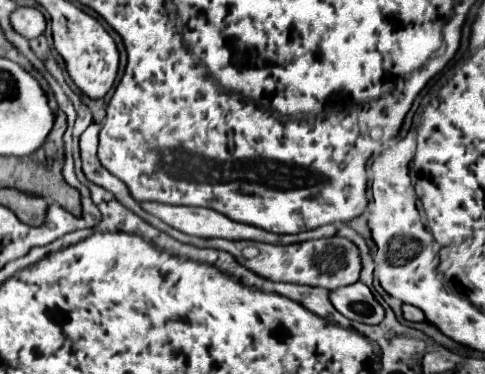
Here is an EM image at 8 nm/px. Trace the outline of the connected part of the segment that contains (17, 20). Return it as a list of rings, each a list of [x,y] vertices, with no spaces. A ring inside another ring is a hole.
[[[28,6],[16,8],[12,12],[10,20],[12,20],[14,30],[18,34],[22,34],[24,38],[28,38],[28,40],[40,36],[44,32],[44,28],[46,28],[46,18],[42,16],[42,12],[36,10],[36,8],[28,8]]]

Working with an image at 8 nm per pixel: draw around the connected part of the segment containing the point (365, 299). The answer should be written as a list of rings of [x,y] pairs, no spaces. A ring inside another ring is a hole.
[[[364,282],[332,290],[330,300],[334,308],[350,320],[362,324],[380,324],[384,320],[384,308]]]

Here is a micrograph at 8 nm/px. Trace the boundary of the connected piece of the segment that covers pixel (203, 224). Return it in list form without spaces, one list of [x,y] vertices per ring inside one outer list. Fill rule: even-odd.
[[[144,202],[142,208],[154,216],[158,216],[160,220],[164,220],[166,224],[192,234],[192,236],[202,236],[202,238],[226,238],[226,240],[256,240],[256,242],[268,242],[268,244],[294,244],[294,242],[304,242],[304,240],[314,240],[314,238],[328,238],[336,234],[336,226],[328,224],[328,226],[320,226],[316,230],[308,230],[308,232],[300,232],[300,234],[290,234],[290,236],[282,236],[282,234],[272,234],[268,230],[250,226],[250,224],[242,224],[242,222],[234,222],[228,216],[212,210],[212,208],[196,208],[196,206],[172,206],[172,204],[160,204],[160,202]]]

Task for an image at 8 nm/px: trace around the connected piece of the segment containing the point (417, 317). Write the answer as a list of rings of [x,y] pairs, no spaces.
[[[404,304],[404,306],[402,306],[402,310],[404,310],[404,318],[406,318],[406,320],[410,320],[410,322],[424,322],[424,320],[426,320],[424,312],[422,312],[420,308],[416,308],[416,306]]]

